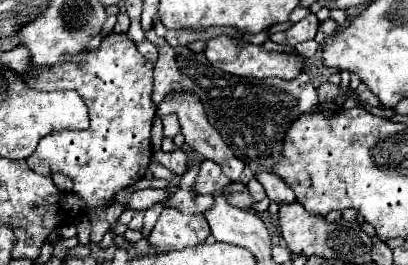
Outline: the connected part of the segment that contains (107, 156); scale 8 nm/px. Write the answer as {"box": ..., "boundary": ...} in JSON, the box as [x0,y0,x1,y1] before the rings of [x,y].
{"box":[24,34,156,210],"boundary":[[[110,34],[102,40],[100,48],[96,52],[82,52],[76,56],[76,60],[70,60],[68,64],[56,64],[56,68],[42,68],[42,72],[36,72],[38,78],[24,78],[28,86],[40,88],[40,90],[76,90],[90,112],[90,128],[86,130],[58,130],[48,136],[44,136],[34,150],[34,154],[26,160],[28,166],[34,172],[40,172],[44,176],[50,176],[52,172],[62,172],[74,182],[74,194],[78,194],[86,206],[86,210],[94,208],[106,208],[114,202],[114,196],[126,188],[136,184],[140,178],[144,178],[150,158],[152,158],[152,146],[150,146],[150,128],[156,116],[156,106],[152,104],[152,64],[136,50],[136,44],[126,34]]]}

